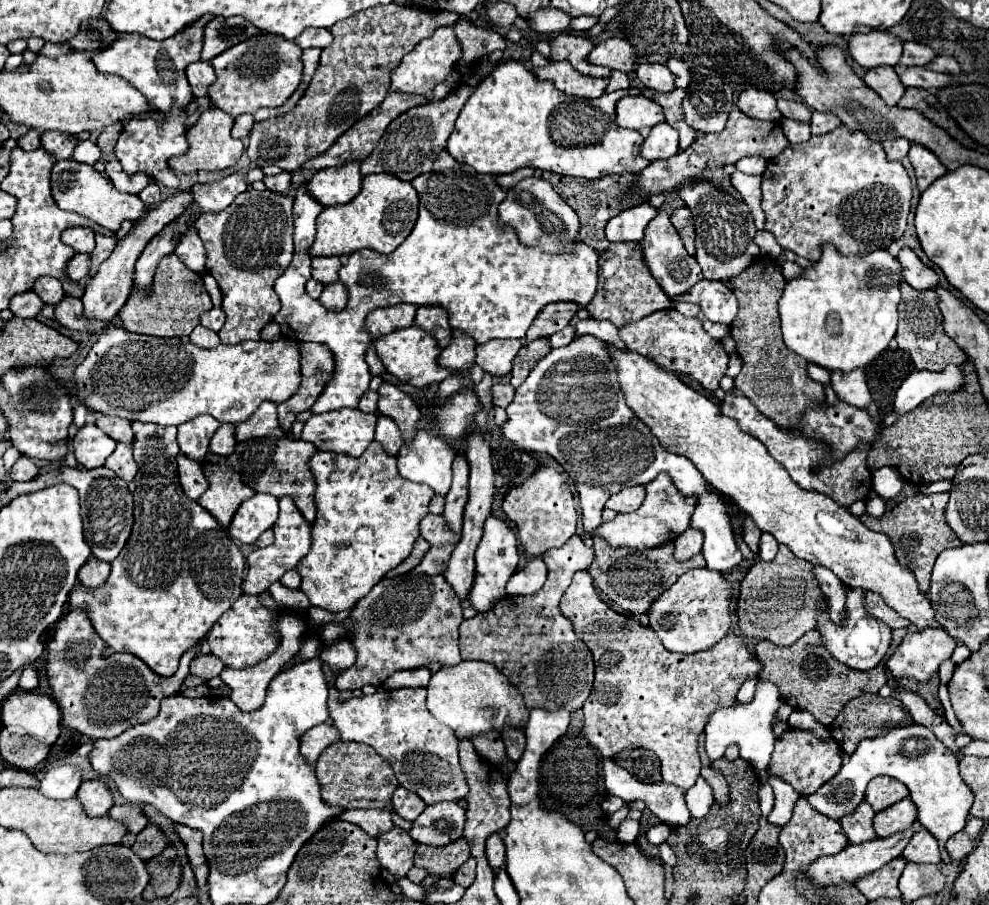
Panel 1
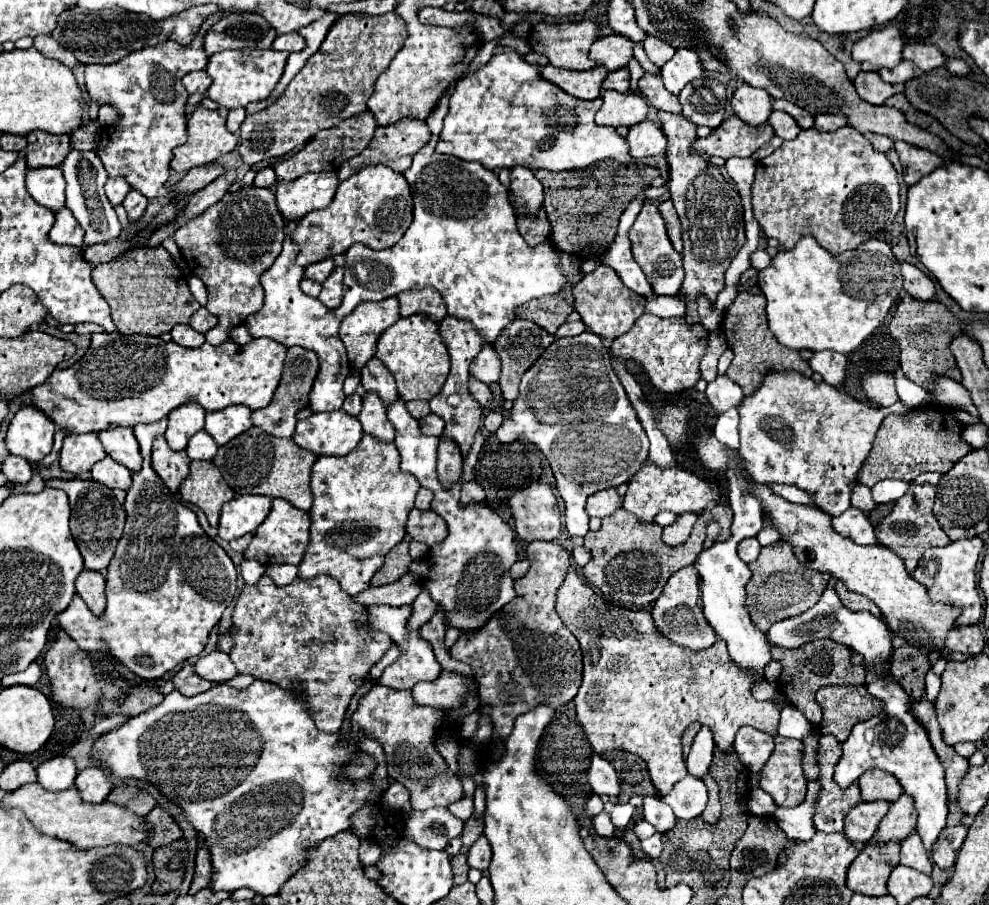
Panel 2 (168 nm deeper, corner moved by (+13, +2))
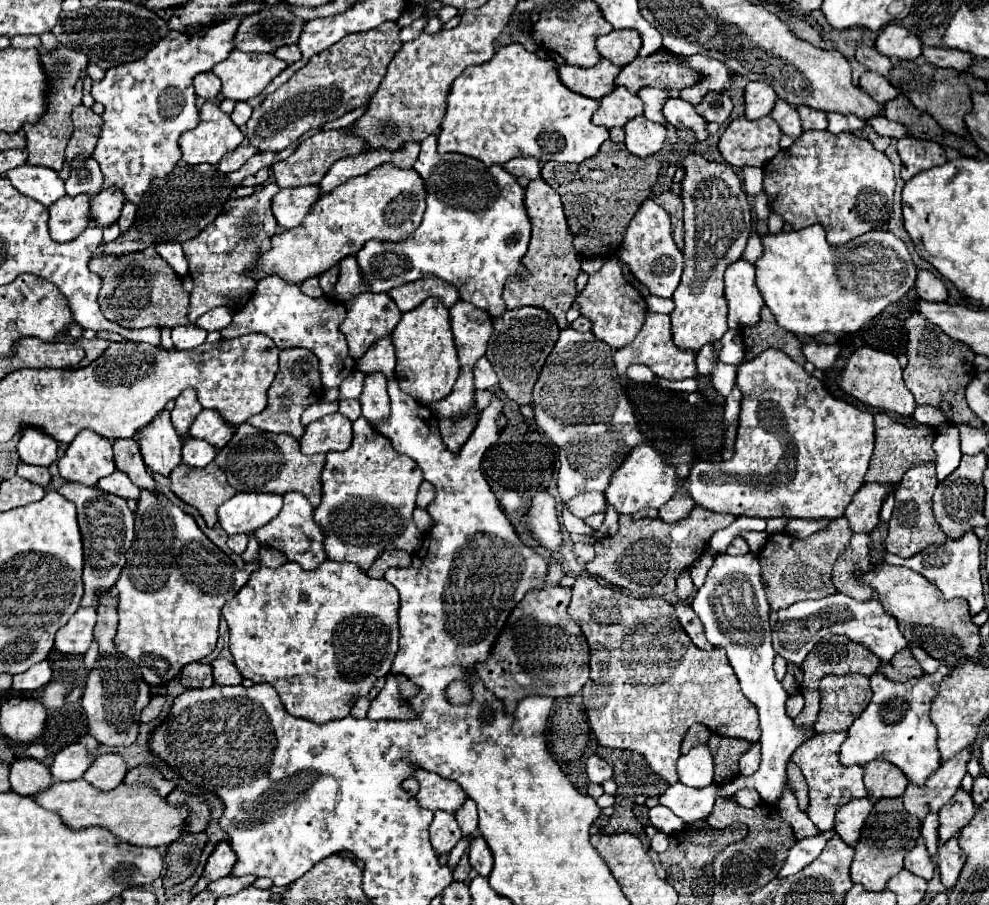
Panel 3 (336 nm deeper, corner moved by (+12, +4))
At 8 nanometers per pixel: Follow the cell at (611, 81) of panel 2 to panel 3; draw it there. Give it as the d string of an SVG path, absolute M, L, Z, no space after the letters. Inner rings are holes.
M661 48L653 56L639 60L635 58L631 64L623 66L619 76L615 78L617 86L625 86L629 92L637 94L641 86L655 88L677 88L683 90L699 80L697 72L691 72L683 66L683 58L673 52Z

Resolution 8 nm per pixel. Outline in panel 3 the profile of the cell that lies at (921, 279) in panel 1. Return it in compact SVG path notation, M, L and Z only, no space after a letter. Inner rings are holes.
M929 270L917 272L915 290L917 290L919 298L925 302L945 302L947 300L947 288L945 288L943 280L939 276L931 274Z

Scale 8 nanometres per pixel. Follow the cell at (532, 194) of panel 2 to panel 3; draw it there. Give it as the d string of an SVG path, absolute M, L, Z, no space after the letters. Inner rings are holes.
M513 158L513 160L509 160L503 168L505 168L509 174L513 174L513 176L525 176L525 178L529 178L529 180L539 178L539 172L541 172L539 162L537 162L537 160L531 160L531 158Z

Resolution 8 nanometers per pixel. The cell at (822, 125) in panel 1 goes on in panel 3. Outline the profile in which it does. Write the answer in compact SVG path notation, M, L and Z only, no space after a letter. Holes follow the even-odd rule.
M835 112L827 114L827 122L829 122L827 130L829 130L831 134L855 132L855 130L859 130L859 128L865 126L865 122L859 120L857 116L853 116L853 114L835 114Z

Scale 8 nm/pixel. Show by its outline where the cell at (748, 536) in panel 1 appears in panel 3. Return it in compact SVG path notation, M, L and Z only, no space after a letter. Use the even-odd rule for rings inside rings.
M695 506L693 514L679 524L665 524L663 520L653 520L649 516L635 520L631 514L621 514L617 534L595 544L597 556L587 562L585 568L591 576L629 590L637 598L671 596L679 572L689 568L703 554L709 538L733 520L733 514L717 514L701 506Z

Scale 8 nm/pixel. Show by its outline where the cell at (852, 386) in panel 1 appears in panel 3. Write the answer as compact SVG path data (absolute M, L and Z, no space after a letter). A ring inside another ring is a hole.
M807 342L803 344L803 354L807 362L811 362L819 370L829 370L839 354L839 348L835 344L817 344L817 342Z

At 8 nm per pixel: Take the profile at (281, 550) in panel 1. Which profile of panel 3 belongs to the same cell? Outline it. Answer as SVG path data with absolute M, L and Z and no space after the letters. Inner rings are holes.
M289 492L283 496L283 508L277 518L267 522L265 526L257 528L253 532L259 544L265 544L273 550L279 550L281 554L287 556L289 562L297 562L303 570L315 570L323 560L325 560L325 550L323 550L323 534L319 526L313 520L313 506L309 500L299 494L299 492Z

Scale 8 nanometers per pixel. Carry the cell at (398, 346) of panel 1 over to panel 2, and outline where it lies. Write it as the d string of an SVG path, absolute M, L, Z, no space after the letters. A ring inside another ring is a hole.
M424 314L400 318L394 326L390 326L378 340L376 358L380 358L394 374L398 394L404 402L416 398L430 400L442 390L450 372L450 354L438 334L438 324L430 322L430 318Z

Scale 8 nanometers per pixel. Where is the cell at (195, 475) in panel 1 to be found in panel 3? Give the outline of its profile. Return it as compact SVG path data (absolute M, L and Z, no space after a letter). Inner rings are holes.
M161 412L141 434L139 438L141 454L145 466L161 476L169 476L175 466L183 462L181 448L183 438L177 436L169 412Z

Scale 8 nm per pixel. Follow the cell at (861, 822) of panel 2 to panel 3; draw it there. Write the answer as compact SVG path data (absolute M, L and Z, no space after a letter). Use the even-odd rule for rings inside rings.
M855 798L855 800L847 802L845 806L841 806L837 810L837 816L835 816L835 832L849 846L855 846L857 840L861 838L863 824L867 822L867 818L871 814L873 804L875 802L871 798Z

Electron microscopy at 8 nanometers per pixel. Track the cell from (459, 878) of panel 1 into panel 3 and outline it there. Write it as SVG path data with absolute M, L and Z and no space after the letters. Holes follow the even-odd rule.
M465 852L465 854L461 856L461 860L459 860L457 868L455 868L453 878L455 878L455 880L467 880L469 872L471 872L471 864L469 864L469 856L467 856L467 852Z

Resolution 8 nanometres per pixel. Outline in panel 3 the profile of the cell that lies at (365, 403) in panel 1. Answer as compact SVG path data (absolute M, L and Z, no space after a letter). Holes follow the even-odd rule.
M339 400L339 412L349 420L357 420L361 416L359 400Z

